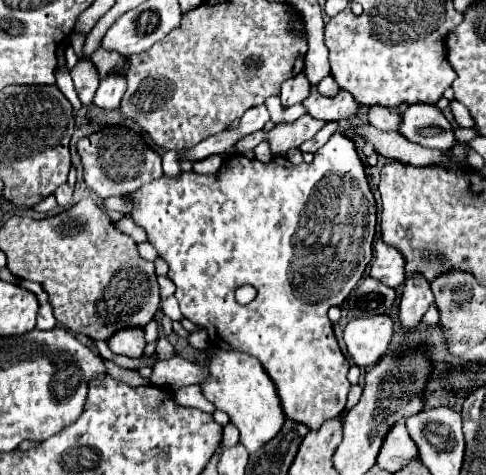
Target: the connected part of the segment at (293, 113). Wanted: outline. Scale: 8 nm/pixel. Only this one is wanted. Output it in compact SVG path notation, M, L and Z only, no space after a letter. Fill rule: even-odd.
M271 96L266 99L265 105L270 113L271 120L275 124L290 123L307 113L302 104L296 104L288 109L283 108L279 96Z

